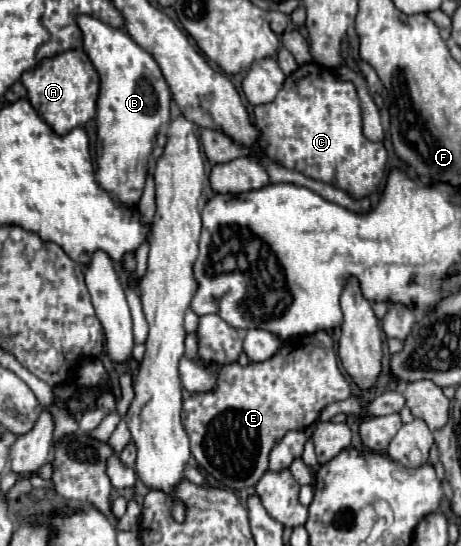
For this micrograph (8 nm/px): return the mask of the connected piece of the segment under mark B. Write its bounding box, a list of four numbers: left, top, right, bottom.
[78,16,172,210]

